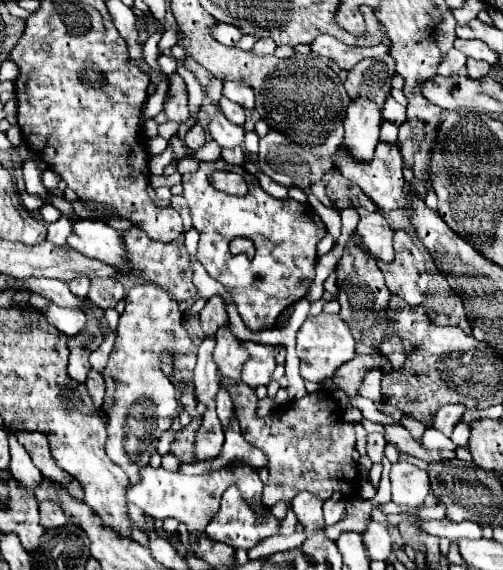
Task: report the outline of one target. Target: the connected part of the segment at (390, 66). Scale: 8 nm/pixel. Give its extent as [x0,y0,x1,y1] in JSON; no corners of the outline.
[344,54,394,112]

